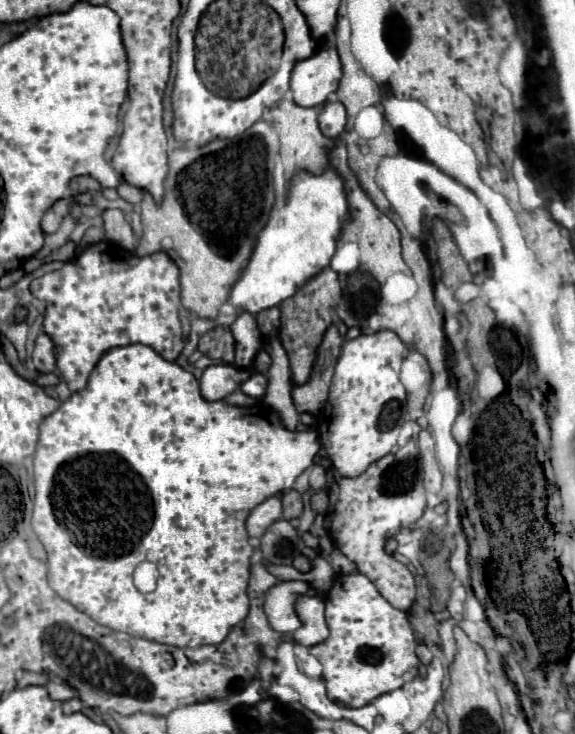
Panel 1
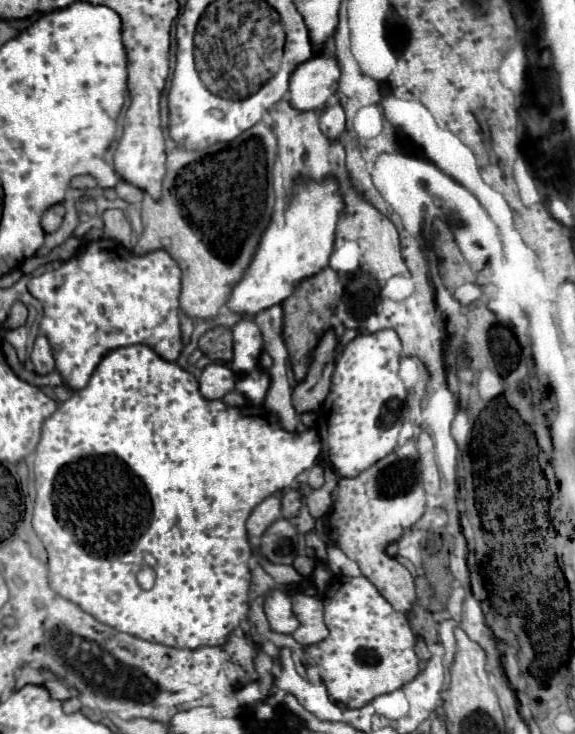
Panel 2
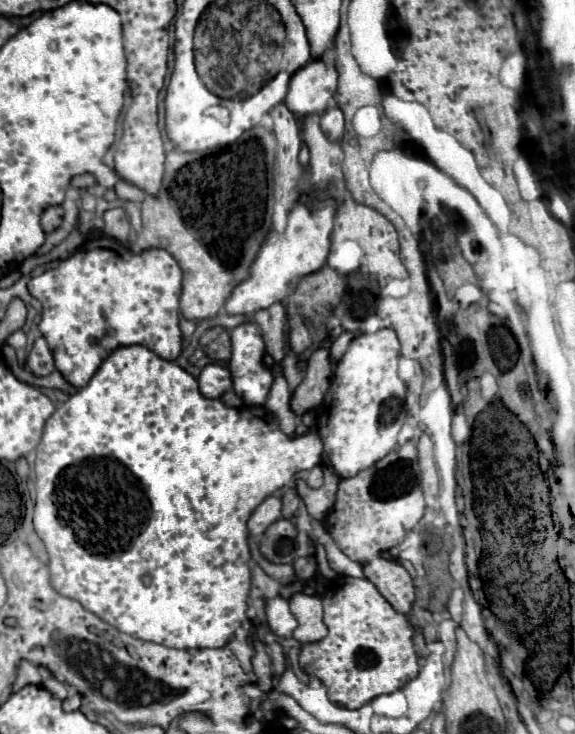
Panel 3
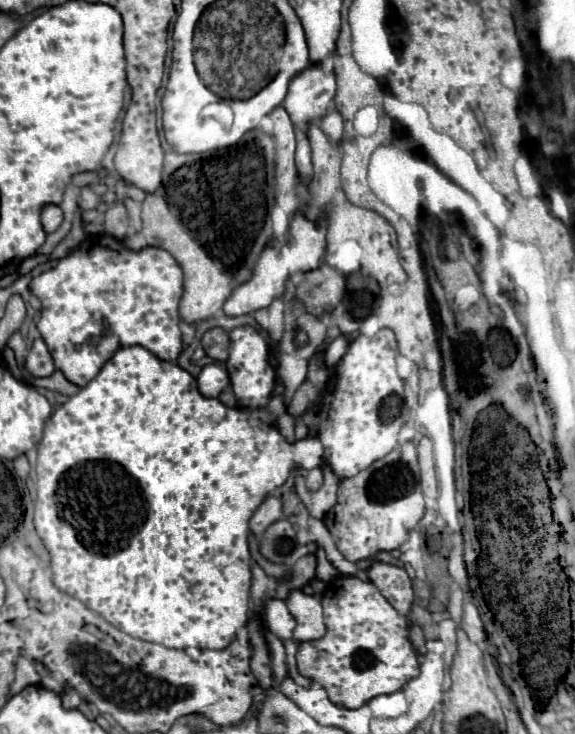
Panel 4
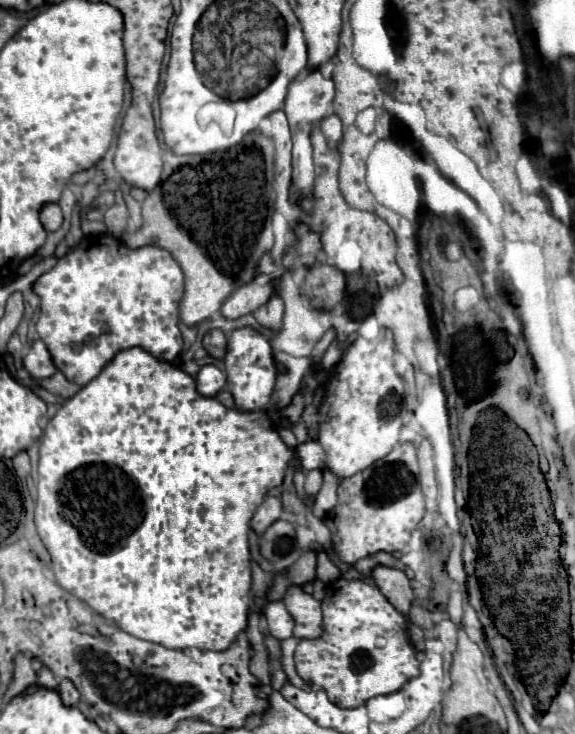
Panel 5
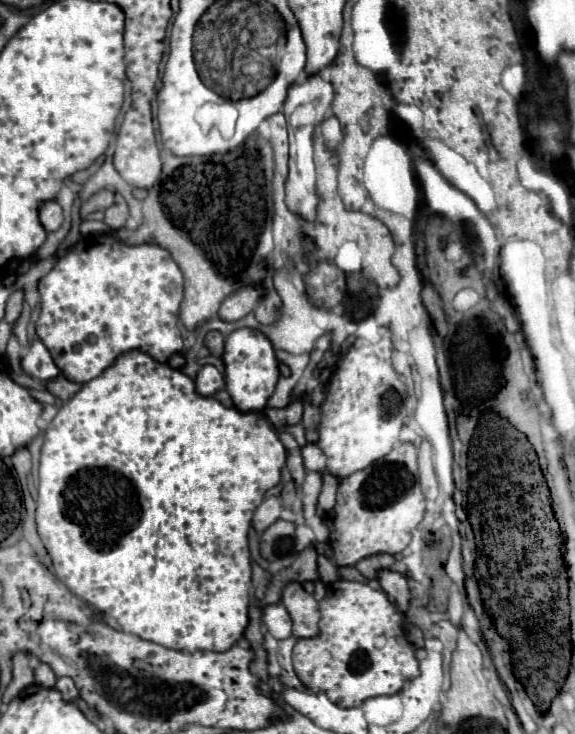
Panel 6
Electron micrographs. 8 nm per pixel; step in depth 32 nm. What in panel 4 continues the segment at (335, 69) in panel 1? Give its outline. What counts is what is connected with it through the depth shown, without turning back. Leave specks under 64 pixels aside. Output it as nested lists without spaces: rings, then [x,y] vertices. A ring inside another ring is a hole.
[[[310,64],[306,70],[302,70],[298,76],[292,78],[286,100],[284,100],[284,108],[288,108],[288,114],[292,116],[292,122],[296,124],[296,138],[298,138],[298,148],[296,148],[296,166],[298,172],[302,176],[302,180],[310,180],[312,176],[312,164],[310,164],[310,146],[306,140],[306,128],[308,128],[308,120],[314,118],[322,118],[328,108],[330,108],[330,100],[336,94],[336,76],[334,72],[324,72],[322,64]]]

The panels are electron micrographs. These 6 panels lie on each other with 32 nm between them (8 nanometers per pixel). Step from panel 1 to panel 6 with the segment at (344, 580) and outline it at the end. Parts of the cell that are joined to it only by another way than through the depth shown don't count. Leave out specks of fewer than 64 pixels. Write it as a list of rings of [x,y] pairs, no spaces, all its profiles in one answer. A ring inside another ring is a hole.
[[[336,580],[326,586],[326,596],[320,600],[320,614],[320,634],[316,638],[300,638],[292,654],[294,670],[304,686],[326,692],[326,696],[334,704],[340,704],[340,708],[354,708],[372,696],[396,694],[406,680],[418,676],[418,660],[406,638],[404,616],[380,590],[374,590],[364,582]]]

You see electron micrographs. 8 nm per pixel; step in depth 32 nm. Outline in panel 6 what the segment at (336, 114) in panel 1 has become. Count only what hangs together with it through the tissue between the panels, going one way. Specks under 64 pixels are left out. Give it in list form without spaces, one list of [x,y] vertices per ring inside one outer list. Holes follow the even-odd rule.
[[[336,116],[326,118],[326,120],[320,124],[320,132],[322,132],[324,142],[328,144],[330,150],[334,150],[334,148],[342,142],[342,126],[340,126],[340,122],[338,122]]]

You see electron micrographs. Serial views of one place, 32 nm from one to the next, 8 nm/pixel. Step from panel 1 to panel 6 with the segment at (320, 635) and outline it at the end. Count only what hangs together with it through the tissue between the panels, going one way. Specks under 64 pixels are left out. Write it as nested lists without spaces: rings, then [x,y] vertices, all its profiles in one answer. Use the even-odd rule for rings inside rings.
[[[292,582],[282,592],[282,604],[288,608],[288,614],[294,620],[294,636],[296,638],[314,638],[320,634],[320,610],[318,602],[312,594],[304,592],[302,584]]]

